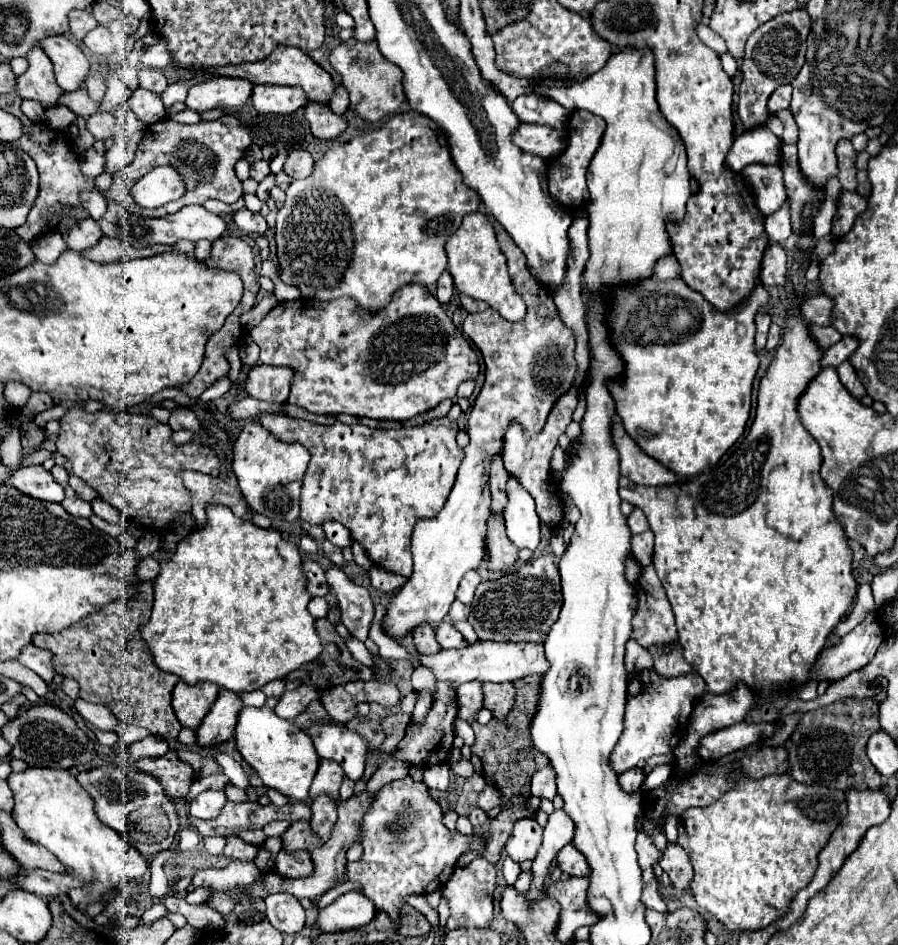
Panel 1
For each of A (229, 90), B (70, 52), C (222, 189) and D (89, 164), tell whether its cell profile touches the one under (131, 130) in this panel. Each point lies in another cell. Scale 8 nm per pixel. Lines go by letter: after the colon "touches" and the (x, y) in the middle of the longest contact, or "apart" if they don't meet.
A: apart
B: apart
C: touches (135, 154)
D: touches (104, 161)

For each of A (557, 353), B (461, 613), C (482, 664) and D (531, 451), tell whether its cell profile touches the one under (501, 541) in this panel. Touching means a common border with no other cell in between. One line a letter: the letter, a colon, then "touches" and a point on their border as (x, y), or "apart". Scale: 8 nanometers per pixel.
A: touches (487, 531)
B: apart
C: apart
D: apart

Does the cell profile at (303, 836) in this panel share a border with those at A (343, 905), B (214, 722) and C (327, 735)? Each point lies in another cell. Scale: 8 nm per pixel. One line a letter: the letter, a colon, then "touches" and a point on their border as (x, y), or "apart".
A: apart
B: apart
C: apart

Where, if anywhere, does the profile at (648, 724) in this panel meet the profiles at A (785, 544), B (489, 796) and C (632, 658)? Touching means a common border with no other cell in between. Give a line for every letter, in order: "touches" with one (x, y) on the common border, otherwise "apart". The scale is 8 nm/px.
A: touches (701, 678)
B: apart
C: touches (640, 671)

